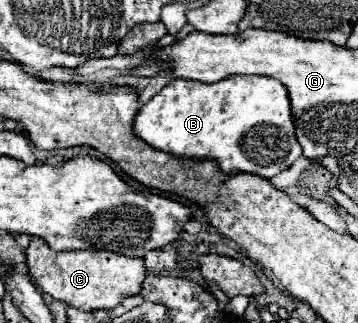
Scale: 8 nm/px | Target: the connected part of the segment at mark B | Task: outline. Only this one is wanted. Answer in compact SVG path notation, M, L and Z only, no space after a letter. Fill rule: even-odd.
M231 76L215 84L171 80L141 106L133 132L151 148L177 158L213 160L223 174L255 174L273 178L303 152L295 138L291 104L283 84L267 76Z

